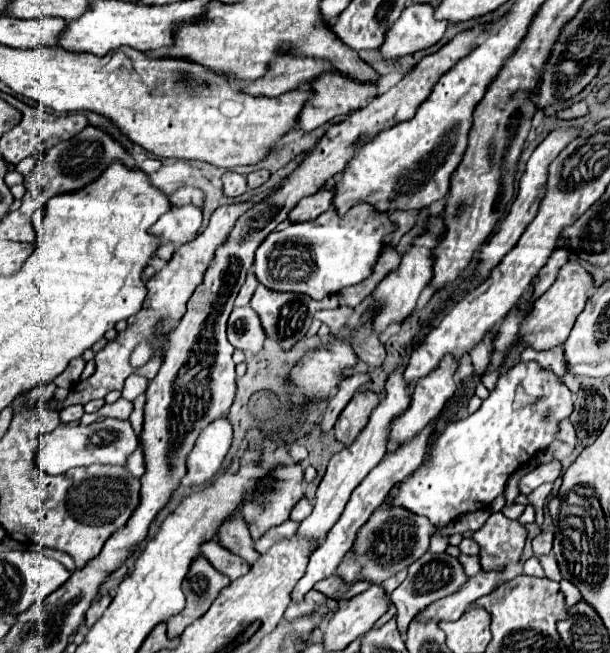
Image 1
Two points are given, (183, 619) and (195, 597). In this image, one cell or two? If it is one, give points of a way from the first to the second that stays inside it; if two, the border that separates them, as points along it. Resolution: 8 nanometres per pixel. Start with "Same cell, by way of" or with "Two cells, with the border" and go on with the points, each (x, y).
Same cell, by way of (192, 611)

